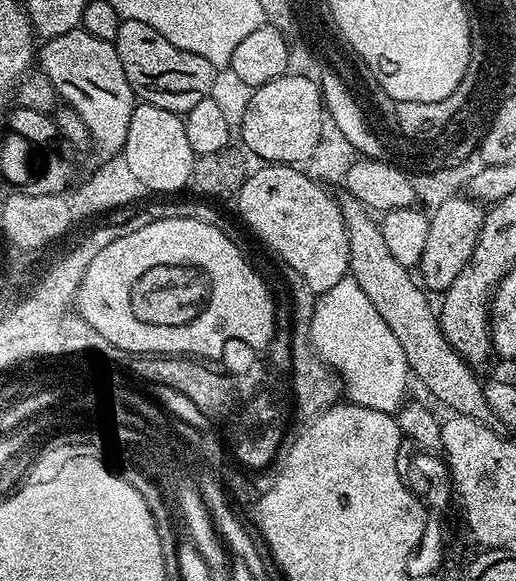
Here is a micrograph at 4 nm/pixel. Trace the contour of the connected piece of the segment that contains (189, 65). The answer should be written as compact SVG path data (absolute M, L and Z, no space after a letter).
M120 19L117 38L113 43L117 58L121 58L121 70L125 70L129 86L142 103L186 114L197 106L197 102L208 99L214 93L211 91L215 88L217 75L215 65L201 58L201 54L173 46L165 34L157 34L157 30L153 30L153 26L145 26L145 22Z

